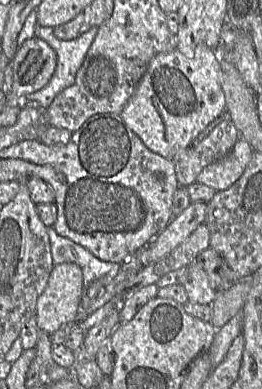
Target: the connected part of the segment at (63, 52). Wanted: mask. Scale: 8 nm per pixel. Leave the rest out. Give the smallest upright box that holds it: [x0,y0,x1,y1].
[25,25,98,111]

